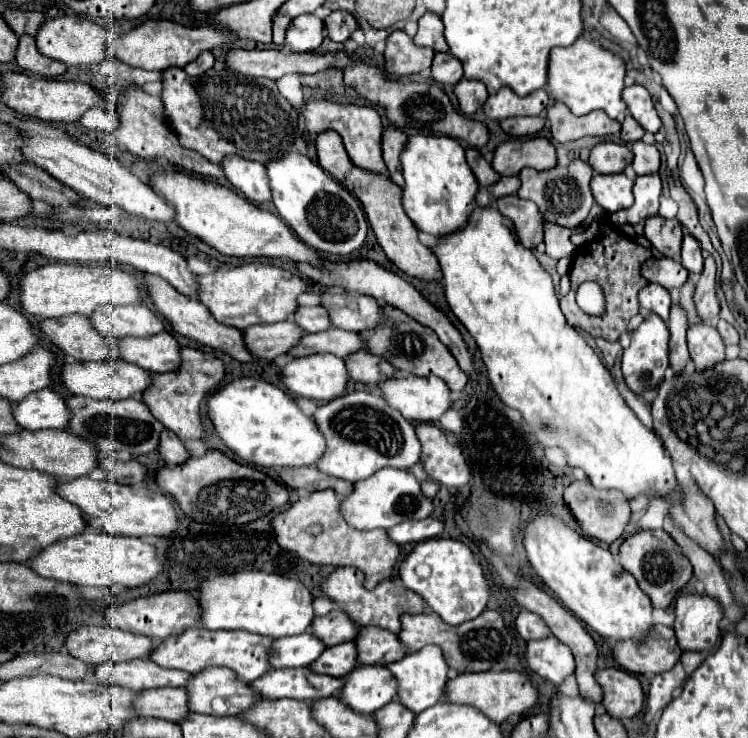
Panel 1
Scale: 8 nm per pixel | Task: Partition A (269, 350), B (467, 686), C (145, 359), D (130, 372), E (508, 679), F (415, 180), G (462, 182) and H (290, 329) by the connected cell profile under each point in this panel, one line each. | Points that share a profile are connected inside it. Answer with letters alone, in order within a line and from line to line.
A H
B E
C
D
F G

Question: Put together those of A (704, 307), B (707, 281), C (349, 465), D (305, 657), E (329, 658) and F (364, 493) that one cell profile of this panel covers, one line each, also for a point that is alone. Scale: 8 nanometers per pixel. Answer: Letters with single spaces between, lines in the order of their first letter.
A B
C
D
E
F

